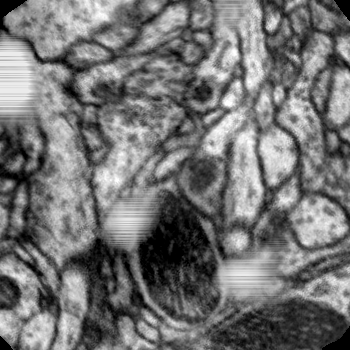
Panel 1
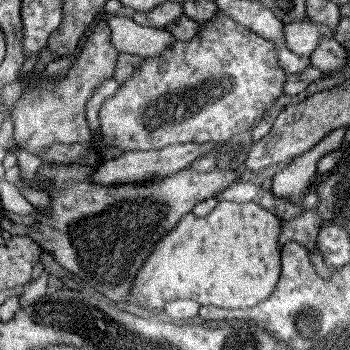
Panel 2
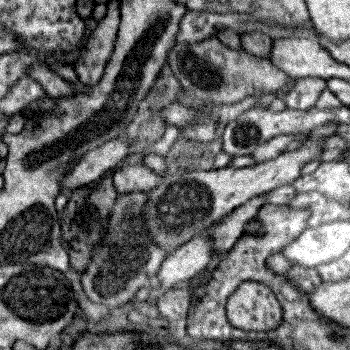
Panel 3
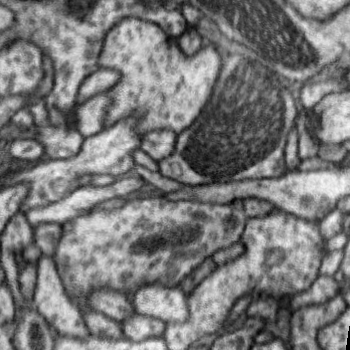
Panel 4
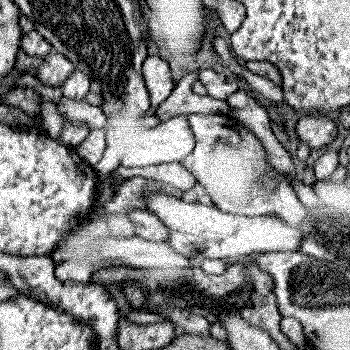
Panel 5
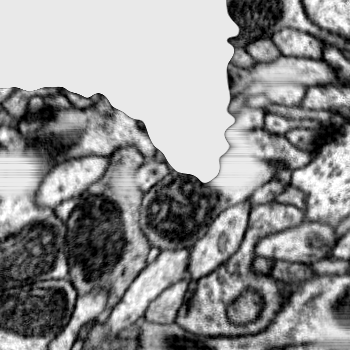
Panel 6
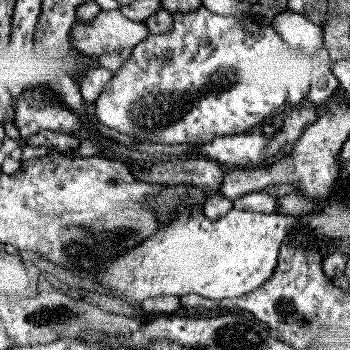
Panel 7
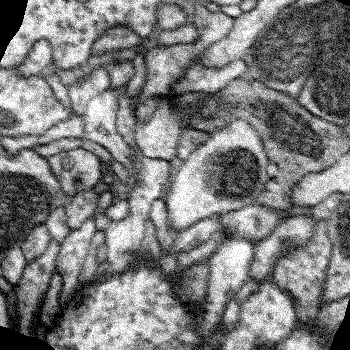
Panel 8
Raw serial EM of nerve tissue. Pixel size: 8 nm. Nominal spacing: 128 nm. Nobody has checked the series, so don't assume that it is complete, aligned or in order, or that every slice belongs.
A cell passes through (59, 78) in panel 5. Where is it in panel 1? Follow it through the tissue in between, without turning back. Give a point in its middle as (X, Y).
(117, 38)

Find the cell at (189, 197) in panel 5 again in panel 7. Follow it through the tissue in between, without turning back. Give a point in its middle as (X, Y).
(62, 141)

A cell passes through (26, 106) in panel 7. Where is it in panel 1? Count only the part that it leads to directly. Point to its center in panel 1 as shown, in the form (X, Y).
(62, 222)

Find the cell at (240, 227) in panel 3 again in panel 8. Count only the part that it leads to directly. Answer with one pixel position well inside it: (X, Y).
(257, 222)

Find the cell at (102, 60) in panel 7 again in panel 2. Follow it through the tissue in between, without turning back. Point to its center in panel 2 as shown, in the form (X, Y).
(126, 64)

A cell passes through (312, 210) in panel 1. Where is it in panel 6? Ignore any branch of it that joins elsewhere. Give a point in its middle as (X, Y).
(243, 312)

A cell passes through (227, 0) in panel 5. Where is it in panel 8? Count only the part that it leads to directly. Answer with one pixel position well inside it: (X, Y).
(36, 62)

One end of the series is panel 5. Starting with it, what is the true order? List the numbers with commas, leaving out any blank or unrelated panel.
5, 8, 6, 3, 1, 4, 2, 7

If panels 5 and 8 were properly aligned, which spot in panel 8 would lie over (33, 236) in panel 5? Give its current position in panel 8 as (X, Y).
(180, 322)

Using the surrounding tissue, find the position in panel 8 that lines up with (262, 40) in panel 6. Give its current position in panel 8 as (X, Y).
(26, 225)

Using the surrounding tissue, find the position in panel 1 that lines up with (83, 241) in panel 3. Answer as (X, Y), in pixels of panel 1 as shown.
(149, 292)

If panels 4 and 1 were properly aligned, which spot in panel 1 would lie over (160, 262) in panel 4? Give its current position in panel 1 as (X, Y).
(111, 106)

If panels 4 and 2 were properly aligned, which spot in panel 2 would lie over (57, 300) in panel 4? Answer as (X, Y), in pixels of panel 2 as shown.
(270, 35)

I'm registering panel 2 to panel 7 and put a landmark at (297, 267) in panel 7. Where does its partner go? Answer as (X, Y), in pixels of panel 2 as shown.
(300, 265)

